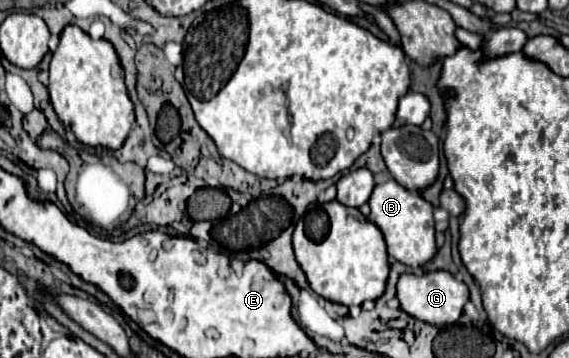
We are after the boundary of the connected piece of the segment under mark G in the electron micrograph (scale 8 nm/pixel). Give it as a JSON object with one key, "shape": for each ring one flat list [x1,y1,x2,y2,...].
{"shape":[[429,271,423,275,415,273,401,273,397,281,397,299,401,309,425,323,431,325,451,325,461,317,463,305,469,299,469,289,463,281,457,281,449,271]]}

